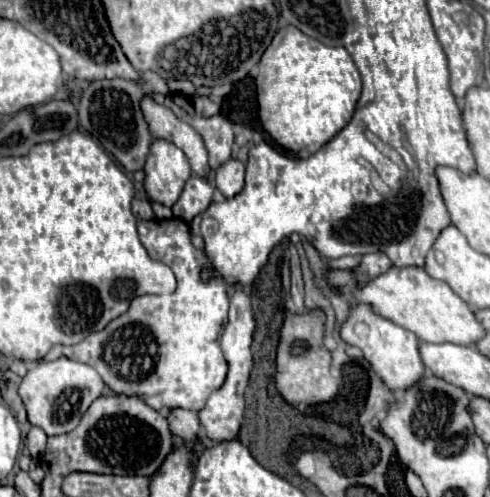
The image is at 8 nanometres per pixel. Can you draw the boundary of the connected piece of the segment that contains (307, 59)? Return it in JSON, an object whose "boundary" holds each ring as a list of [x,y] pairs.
{"boundary":[[[281,26],[259,62],[257,102],[265,132],[281,147],[315,154],[353,116],[361,96],[361,76],[341,46],[325,46],[295,26]]]}

